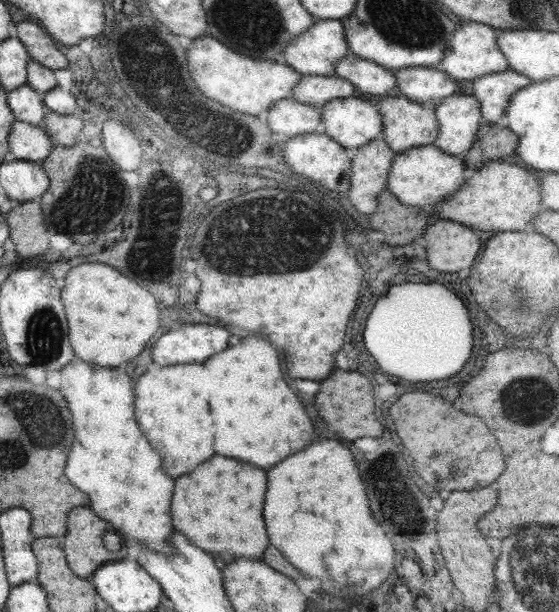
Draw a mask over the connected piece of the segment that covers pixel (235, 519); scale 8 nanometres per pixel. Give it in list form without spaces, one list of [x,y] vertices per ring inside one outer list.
[[[213,455],[195,471],[175,479],[175,491],[171,497],[173,529],[185,535],[187,541],[191,537],[191,545],[201,549],[205,549],[207,535],[207,551],[226,563],[229,557],[249,557],[251,561],[257,561],[269,545],[261,517],[263,493],[265,473],[261,469]]]

